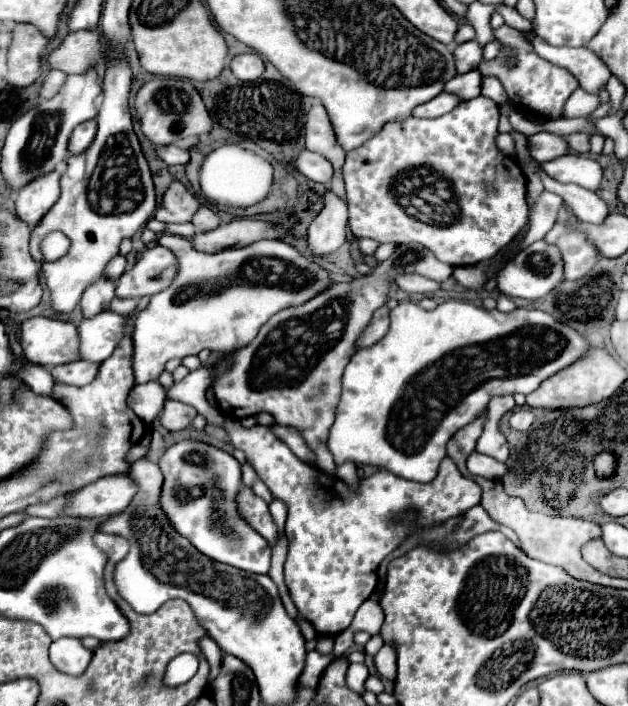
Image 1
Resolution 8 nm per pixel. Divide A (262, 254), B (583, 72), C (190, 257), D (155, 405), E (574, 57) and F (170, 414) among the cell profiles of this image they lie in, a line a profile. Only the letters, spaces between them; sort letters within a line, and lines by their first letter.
A C
B E
D
F

